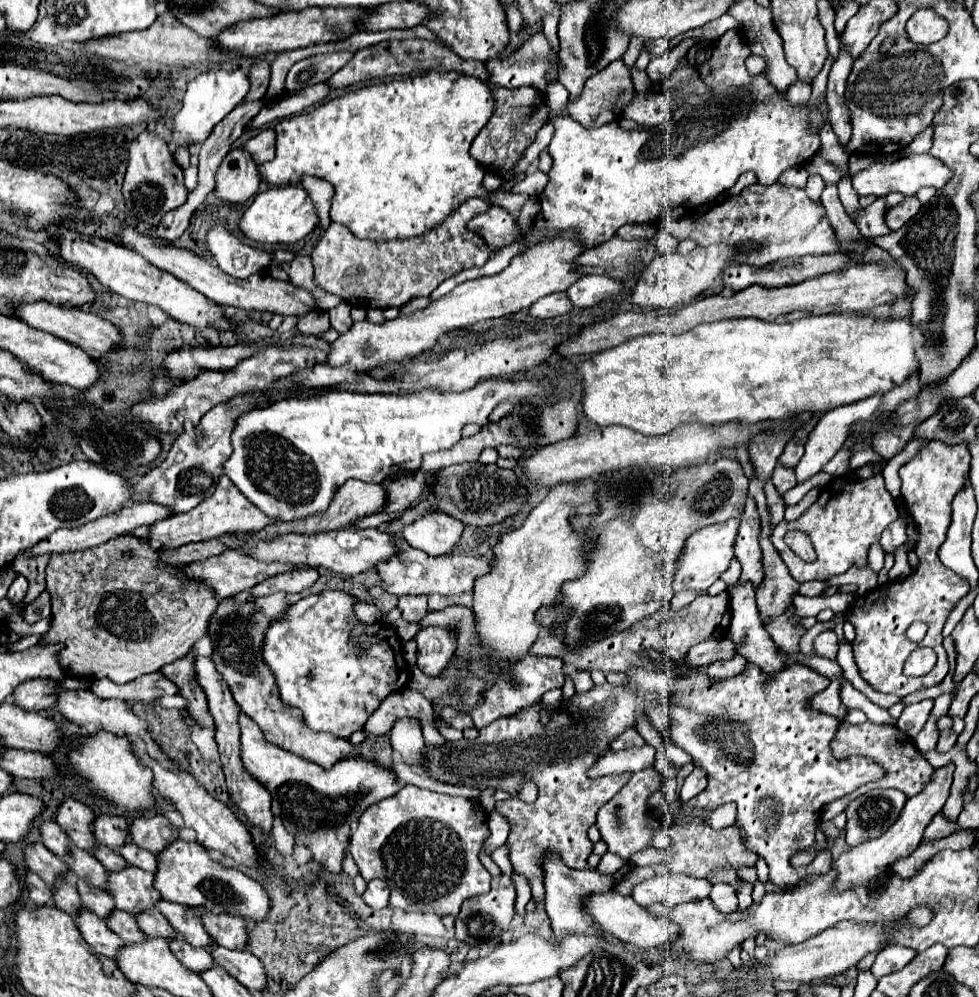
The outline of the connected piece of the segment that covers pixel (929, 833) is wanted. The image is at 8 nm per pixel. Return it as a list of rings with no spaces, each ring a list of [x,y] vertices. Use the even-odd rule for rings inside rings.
[[[937,813],[937,815],[931,819],[929,827],[925,829],[923,839],[939,839],[939,837],[947,837],[947,835],[951,835],[951,833],[957,831],[957,829],[959,829],[959,823],[957,823],[957,821],[949,821],[943,813]]]

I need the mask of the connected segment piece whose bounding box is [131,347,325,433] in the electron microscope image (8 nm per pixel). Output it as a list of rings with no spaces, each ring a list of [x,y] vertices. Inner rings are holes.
[[[269,347],[257,355],[241,361],[231,371],[205,371],[191,381],[177,383],[165,397],[153,395],[145,401],[139,401],[131,407],[131,415],[143,423],[153,425],[153,429],[157,429],[159,433],[177,433],[179,429],[183,429],[185,421],[191,421],[193,425],[197,425],[199,419],[215,405],[227,403],[229,399],[233,399],[237,395],[255,393],[255,389],[265,393],[265,389],[271,387],[279,377],[287,377],[293,371],[301,371],[301,367],[313,367],[313,363],[319,363],[321,359],[325,359],[325,353],[317,351],[317,349],[309,349],[309,347],[291,347],[291,349]]]

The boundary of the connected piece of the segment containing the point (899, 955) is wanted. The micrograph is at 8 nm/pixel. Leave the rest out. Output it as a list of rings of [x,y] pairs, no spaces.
[[[889,945],[885,949],[881,949],[877,953],[877,959],[871,967],[871,973],[875,975],[875,979],[889,975],[889,973],[897,973],[901,971],[917,953],[911,947],[903,947],[903,945]]]

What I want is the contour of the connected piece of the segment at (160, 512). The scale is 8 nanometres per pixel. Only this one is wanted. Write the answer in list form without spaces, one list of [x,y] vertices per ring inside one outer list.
[[[131,503],[127,507],[123,507],[121,511],[113,513],[113,515],[107,515],[107,517],[101,517],[101,519],[95,519],[91,523],[85,523],[81,527],[75,527],[75,529],[61,529],[61,531],[55,531],[53,535],[49,535],[47,539],[43,539],[41,543],[37,543],[29,555],[41,555],[41,553],[63,553],[63,551],[79,551],[79,549],[89,549],[89,547],[97,547],[101,543],[107,543],[119,535],[125,535],[125,533],[133,533],[137,527],[141,525],[153,525],[157,521],[163,521],[167,517],[171,517],[173,513],[169,513],[167,507],[161,507],[159,503]]]

